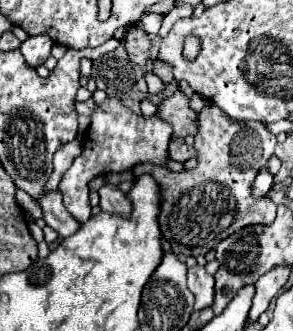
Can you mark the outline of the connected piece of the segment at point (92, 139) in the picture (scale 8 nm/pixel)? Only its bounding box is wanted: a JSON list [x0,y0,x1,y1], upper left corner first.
[59,96,173,222]

